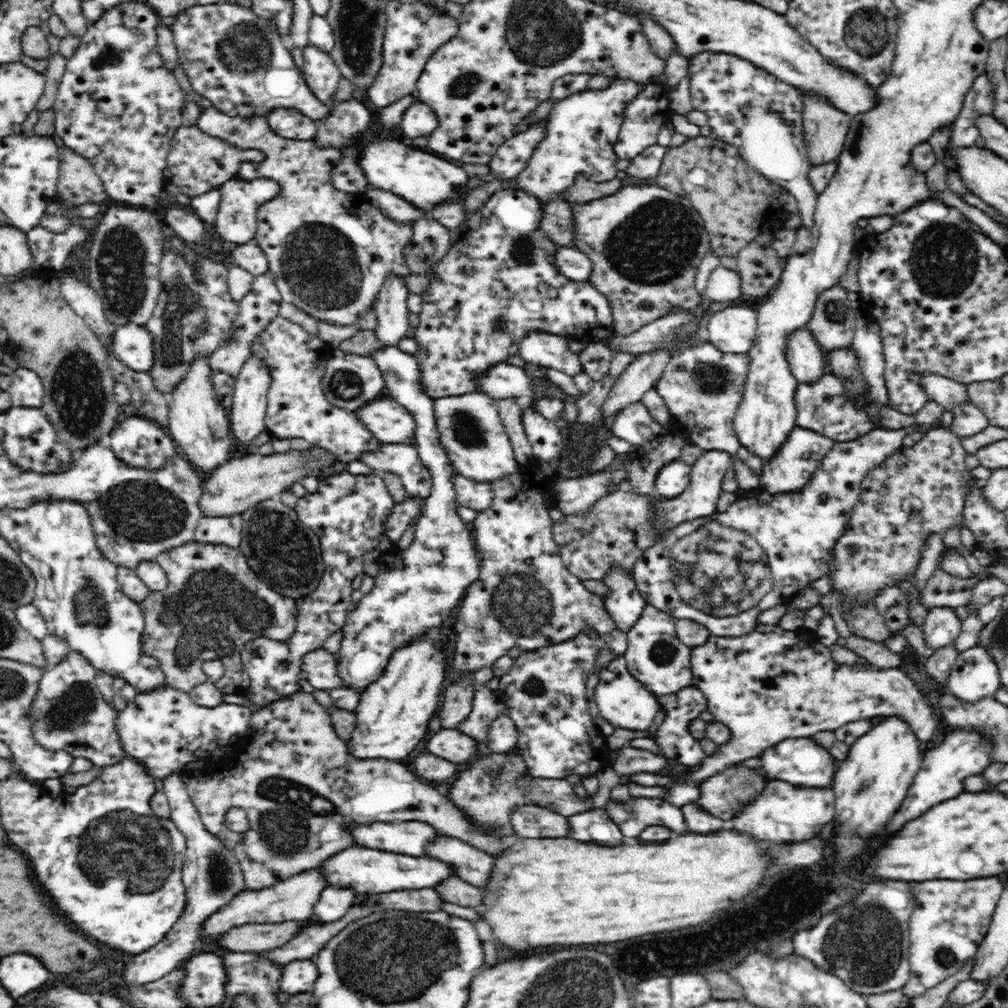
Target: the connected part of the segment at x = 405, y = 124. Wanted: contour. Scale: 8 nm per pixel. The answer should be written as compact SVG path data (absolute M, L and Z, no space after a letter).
M414 101L402 115L399 131L406 137L429 136L437 127L436 113L422 101Z

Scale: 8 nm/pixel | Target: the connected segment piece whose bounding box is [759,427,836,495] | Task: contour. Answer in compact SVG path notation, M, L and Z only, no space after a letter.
M796 427L788 436L787 442L780 447L778 452L764 463L762 474L759 478L760 487L770 495L789 494L802 490L811 481L815 470L822 464L822 459L834 448L835 442L827 436L814 431Z

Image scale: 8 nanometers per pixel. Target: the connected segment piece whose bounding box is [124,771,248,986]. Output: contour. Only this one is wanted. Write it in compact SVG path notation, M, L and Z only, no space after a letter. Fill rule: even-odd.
M172 771L162 779L161 786L169 802L169 818L185 838L183 880L186 906L184 906L180 919L171 926L161 941L135 955L125 966L124 979L126 979L127 986L142 986L142 984L156 982L173 970L181 968L182 964L192 956L194 942L200 940L201 924L204 920L208 920L208 916L224 908L226 904L234 900L239 892L248 890L244 874L240 871L240 865L232 851L228 851L224 844L205 829L186 790L183 771Z

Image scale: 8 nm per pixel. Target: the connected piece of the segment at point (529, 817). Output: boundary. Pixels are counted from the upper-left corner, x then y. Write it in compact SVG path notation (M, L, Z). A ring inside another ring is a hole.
M522 805L510 816L515 836L522 838L569 838L568 819L534 805Z

